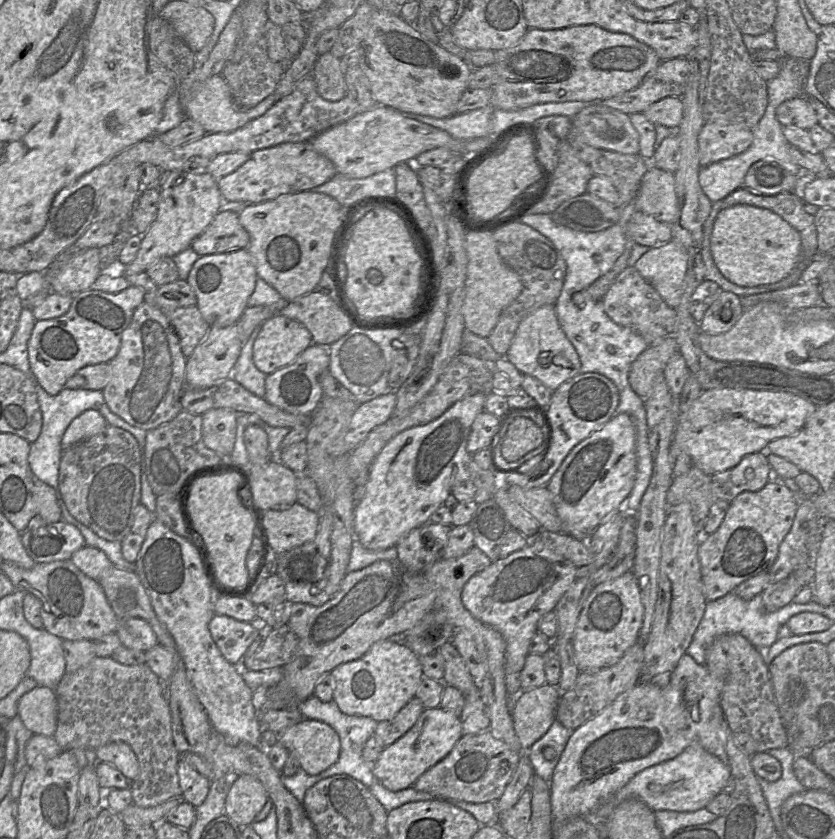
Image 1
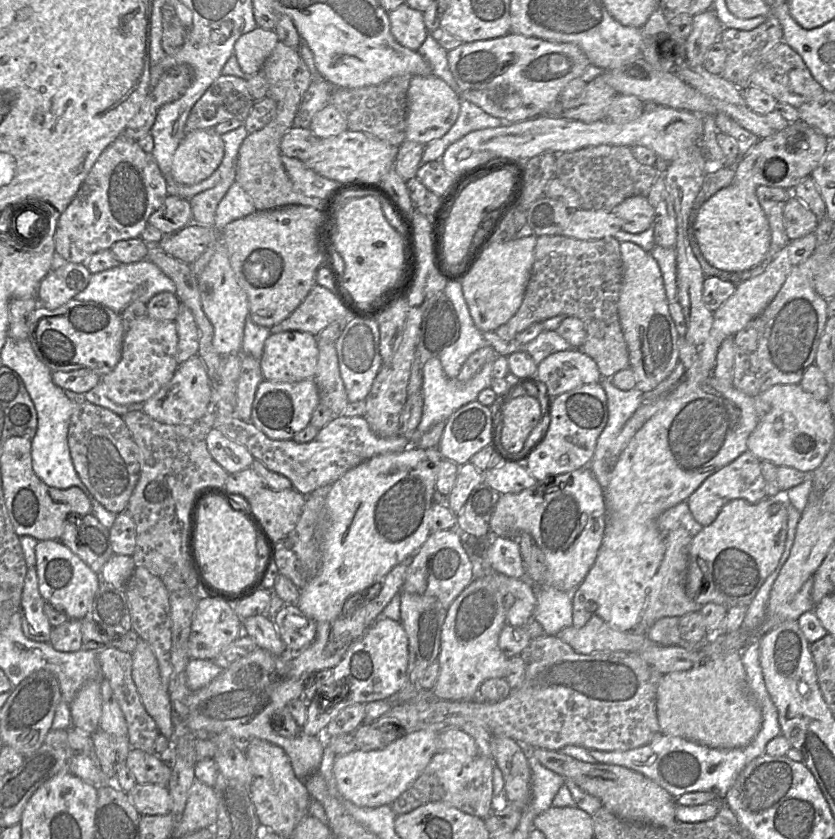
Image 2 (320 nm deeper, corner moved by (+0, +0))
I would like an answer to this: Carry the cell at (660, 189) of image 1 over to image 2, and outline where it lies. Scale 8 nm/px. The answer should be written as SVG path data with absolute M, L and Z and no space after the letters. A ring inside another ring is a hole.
M631 196L617 205L612 212L621 220L622 230L638 234L654 223L654 210L647 196Z

